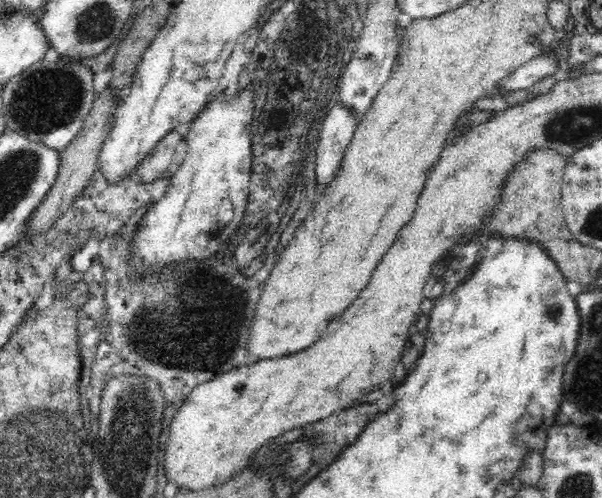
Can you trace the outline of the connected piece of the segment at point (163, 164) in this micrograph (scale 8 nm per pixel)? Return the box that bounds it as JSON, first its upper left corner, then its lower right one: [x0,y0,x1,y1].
[135,129,183,182]

